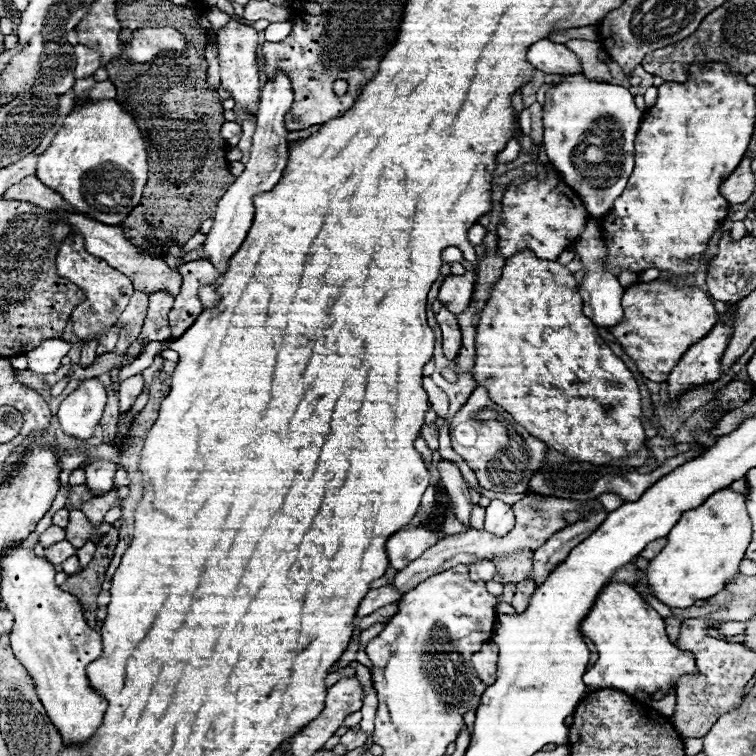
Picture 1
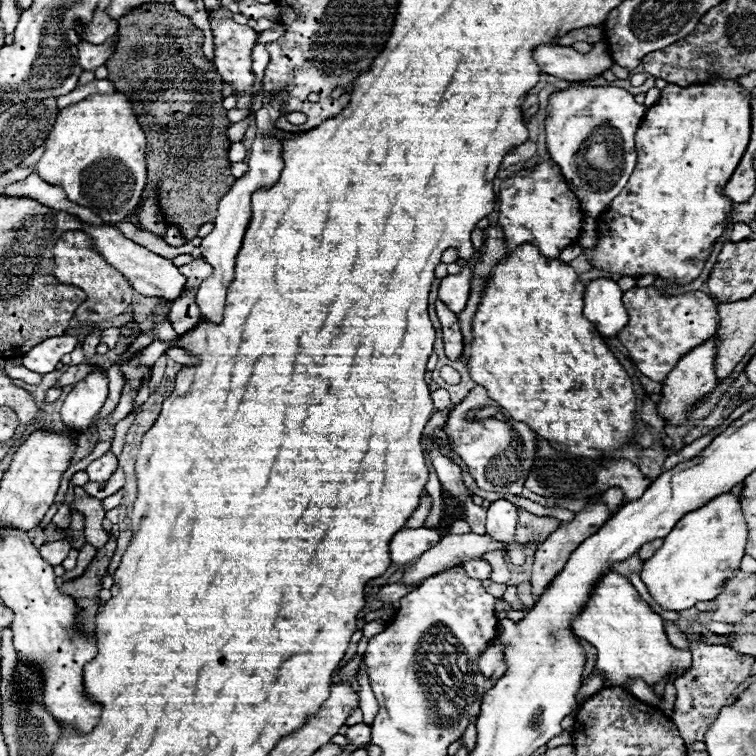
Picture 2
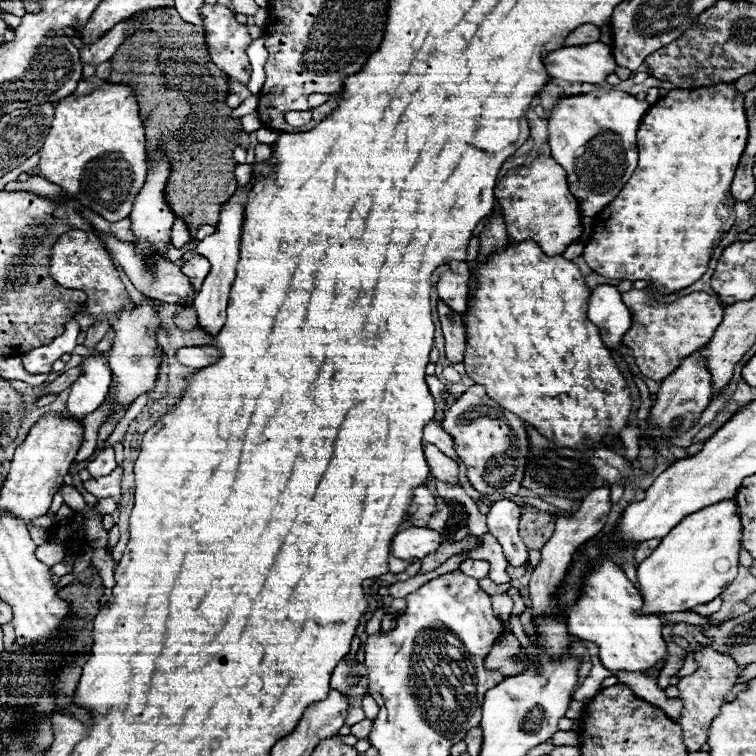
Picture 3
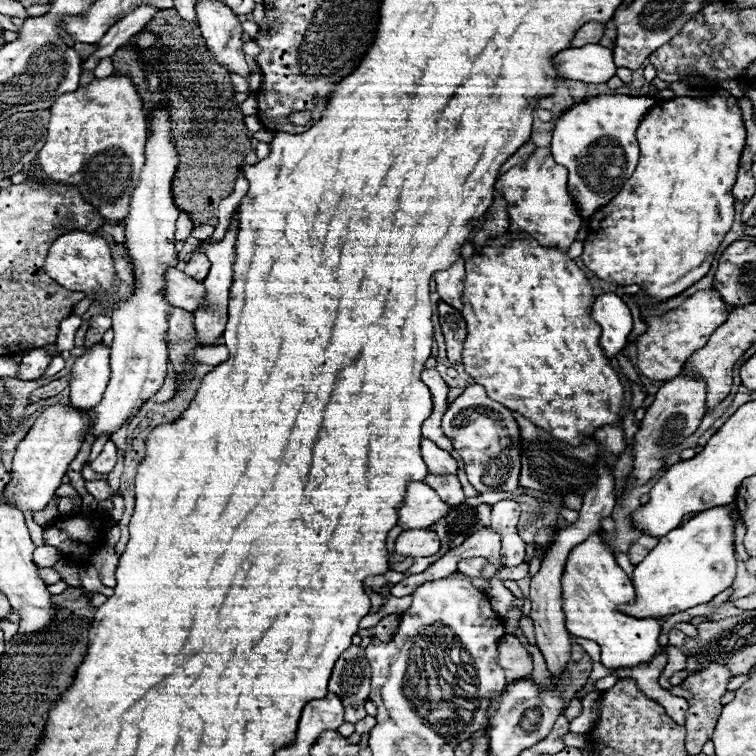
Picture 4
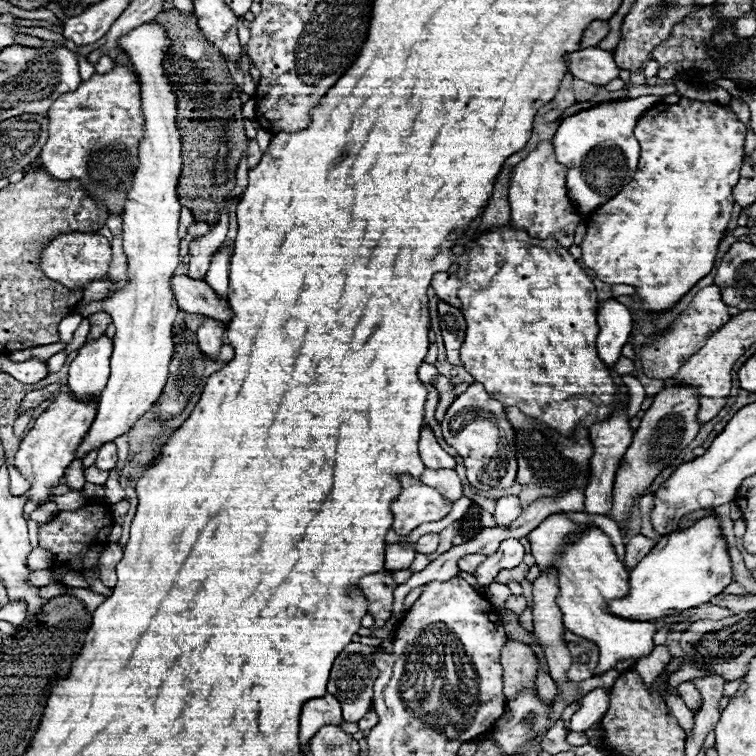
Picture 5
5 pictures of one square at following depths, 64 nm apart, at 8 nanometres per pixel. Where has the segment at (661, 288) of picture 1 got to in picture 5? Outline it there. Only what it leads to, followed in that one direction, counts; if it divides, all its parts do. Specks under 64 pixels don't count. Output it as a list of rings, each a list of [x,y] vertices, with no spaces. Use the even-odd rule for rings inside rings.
[[[716,284],[702,288],[702,290],[696,294],[696,298],[690,302],[688,310],[674,320],[672,328],[670,328],[668,332],[664,332],[662,336],[654,338],[654,342],[650,342],[650,344],[646,344],[646,346],[642,348],[640,358],[642,358],[642,370],[644,370],[644,374],[646,374],[648,378],[658,378],[658,380],[668,380],[668,378],[672,378],[672,376],[680,370],[680,366],[684,364],[684,360],[688,360],[688,356],[696,354],[696,352],[706,344],[706,340],[708,340],[718,328],[722,328],[730,318],[732,318],[730,306],[726,306],[726,304],[722,302],[720,288],[716,288]]]

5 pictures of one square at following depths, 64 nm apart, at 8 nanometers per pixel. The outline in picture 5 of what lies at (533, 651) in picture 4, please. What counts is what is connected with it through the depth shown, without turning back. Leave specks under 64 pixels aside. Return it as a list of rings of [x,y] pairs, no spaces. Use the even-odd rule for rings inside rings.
[[[540,668],[538,672],[538,698],[542,698],[546,704],[554,704],[558,696],[558,688],[552,682],[552,678]]]

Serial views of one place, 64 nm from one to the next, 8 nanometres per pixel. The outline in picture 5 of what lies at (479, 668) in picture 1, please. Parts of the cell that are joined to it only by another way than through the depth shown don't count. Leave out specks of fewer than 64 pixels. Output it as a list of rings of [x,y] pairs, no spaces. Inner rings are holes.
[[[508,640],[502,648],[502,668],[504,668],[504,696],[514,700],[520,690],[536,692],[538,658],[528,644]]]

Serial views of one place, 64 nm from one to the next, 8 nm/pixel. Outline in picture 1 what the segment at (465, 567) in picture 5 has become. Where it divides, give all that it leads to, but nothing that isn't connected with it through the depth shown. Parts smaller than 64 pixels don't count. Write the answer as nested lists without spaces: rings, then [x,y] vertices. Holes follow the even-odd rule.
[[[482,560],[482,562],[476,562],[476,564],[468,564],[468,570],[470,570],[470,578],[472,580],[482,580],[482,582],[492,580],[492,576],[496,574],[496,566],[490,560]]]

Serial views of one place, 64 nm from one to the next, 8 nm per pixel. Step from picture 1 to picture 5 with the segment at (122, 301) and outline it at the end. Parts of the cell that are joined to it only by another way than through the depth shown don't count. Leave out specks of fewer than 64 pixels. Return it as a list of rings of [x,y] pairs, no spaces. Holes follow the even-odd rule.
[[[70,232],[58,234],[56,240],[50,240],[40,254],[40,270],[50,278],[68,288],[86,288],[92,280],[102,278],[108,274],[110,266],[110,242],[102,234],[84,234],[84,232]]]

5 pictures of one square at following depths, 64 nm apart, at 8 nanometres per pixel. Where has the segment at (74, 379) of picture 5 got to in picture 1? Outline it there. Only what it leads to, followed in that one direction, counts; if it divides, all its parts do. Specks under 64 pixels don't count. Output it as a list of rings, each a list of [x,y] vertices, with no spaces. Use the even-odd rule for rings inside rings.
[[[88,378],[60,404],[58,418],[66,434],[88,440],[106,406],[106,388],[98,378]]]

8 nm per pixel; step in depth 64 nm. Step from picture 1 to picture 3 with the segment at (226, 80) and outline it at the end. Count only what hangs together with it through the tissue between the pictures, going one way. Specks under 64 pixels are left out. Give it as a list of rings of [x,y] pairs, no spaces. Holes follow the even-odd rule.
[[[202,4],[200,14],[202,14],[202,20],[204,20],[204,36],[206,36],[206,44],[208,44],[208,52],[210,52],[212,62],[222,72],[226,72],[226,76],[230,76],[230,78],[234,78],[242,84],[248,84],[252,66],[248,62],[246,48],[252,42],[252,38],[250,38],[246,26],[236,22],[234,12],[226,6],[220,6],[220,4]]]

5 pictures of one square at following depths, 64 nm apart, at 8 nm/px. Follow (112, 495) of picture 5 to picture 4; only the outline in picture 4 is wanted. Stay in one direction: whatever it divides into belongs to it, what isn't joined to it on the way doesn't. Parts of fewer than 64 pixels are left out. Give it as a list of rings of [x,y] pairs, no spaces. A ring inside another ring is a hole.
[[[120,450],[117,452],[118,460],[116,466],[112,472],[108,474],[108,483],[112,488],[113,492],[120,494],[120,477],[124,468],[124,456]]]

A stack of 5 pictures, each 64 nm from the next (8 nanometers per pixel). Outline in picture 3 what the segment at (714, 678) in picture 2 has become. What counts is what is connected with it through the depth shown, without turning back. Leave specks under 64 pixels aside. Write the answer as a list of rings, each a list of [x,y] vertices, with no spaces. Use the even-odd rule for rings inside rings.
[[[698,648],[698,650],[694,650],[694,658],[700,664],[700,670],[696,670],[690,676],[684,676],[678,682],[680,700],[684,702],[684,710],[682,710],[678,724],[684,730],[684,744],[686,744],[688,752],[700,752],[702,744],[706,744],[708,728],[712,726],[712,720],[720,714],[720,706],[724,704],[724,696],[732,690],[732,686],[736,684],[736,678],[742,674],[742,670],[736,668],[736,662],[730,656],[720,654],[716,650]]]

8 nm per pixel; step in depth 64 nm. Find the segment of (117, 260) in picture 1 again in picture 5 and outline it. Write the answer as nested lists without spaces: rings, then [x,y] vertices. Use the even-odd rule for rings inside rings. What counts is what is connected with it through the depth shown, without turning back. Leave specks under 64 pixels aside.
[[[174,276],[172,278],[174,298],[180,310],[190,314],[204,314],[224,324],[230,324],[234,318],[232,308],[224,296],[216,296],[216,292],[204,280],[192,280],[188,276]]]

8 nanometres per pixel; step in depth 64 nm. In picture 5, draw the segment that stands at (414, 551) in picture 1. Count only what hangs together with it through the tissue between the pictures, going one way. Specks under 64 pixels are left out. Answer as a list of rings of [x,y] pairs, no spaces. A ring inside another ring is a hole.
[[[424,534],[416,542],[416,552],[420,554],[432,554],[438,548],[438,534]]]

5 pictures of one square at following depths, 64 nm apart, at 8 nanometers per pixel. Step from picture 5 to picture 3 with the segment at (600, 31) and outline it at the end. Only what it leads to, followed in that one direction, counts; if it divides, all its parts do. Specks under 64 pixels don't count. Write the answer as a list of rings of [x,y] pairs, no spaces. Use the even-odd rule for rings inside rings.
[[[582,24],[566,38],[566,46],[582,46],[598,40],[600,40],[600,28],[594,24]]]

